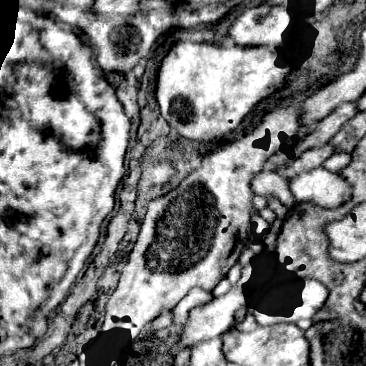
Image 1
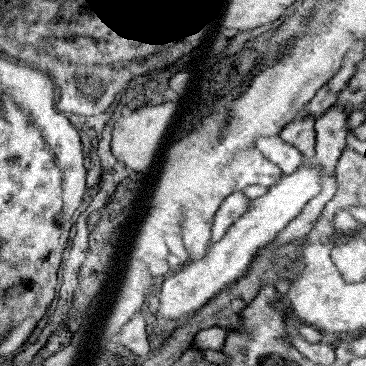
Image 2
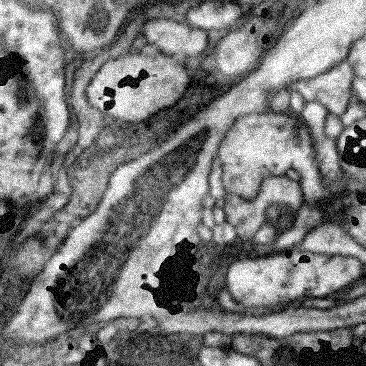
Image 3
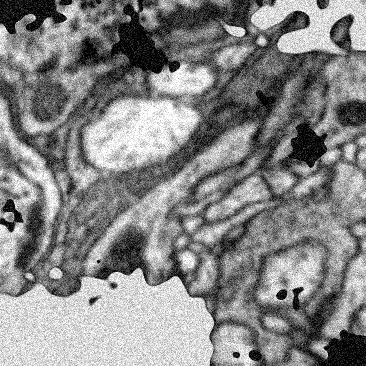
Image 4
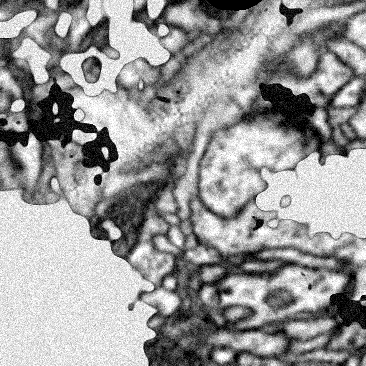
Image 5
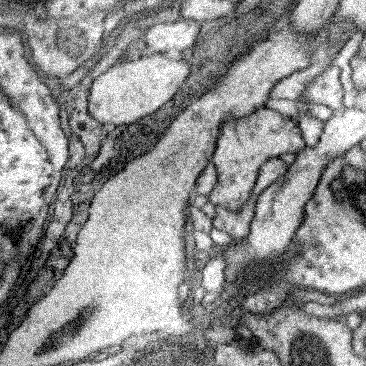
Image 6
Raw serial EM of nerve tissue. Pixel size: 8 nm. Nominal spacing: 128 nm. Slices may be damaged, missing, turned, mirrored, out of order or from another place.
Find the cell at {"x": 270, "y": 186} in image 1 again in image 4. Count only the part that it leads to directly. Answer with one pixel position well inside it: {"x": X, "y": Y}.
{"x": 191, "y": 225}

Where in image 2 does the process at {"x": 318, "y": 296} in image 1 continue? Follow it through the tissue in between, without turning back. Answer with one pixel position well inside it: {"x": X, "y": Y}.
{"x": 211, "y": 339}

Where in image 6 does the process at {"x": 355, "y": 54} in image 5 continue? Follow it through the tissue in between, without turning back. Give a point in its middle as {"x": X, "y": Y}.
{"x": 364, "y": 71}

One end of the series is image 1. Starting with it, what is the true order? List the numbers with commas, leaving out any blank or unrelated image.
1, 4, 2, 6, 3, 5

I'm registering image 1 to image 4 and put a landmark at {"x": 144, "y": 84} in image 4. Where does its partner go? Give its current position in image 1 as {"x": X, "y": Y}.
{"x": 212, "y": 36}

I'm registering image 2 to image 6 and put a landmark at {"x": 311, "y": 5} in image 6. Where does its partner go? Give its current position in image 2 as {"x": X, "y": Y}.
{"x": 281, "y": 53}

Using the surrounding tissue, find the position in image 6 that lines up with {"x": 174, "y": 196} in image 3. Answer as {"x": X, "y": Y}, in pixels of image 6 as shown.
{"x": 163, "y": 192}

